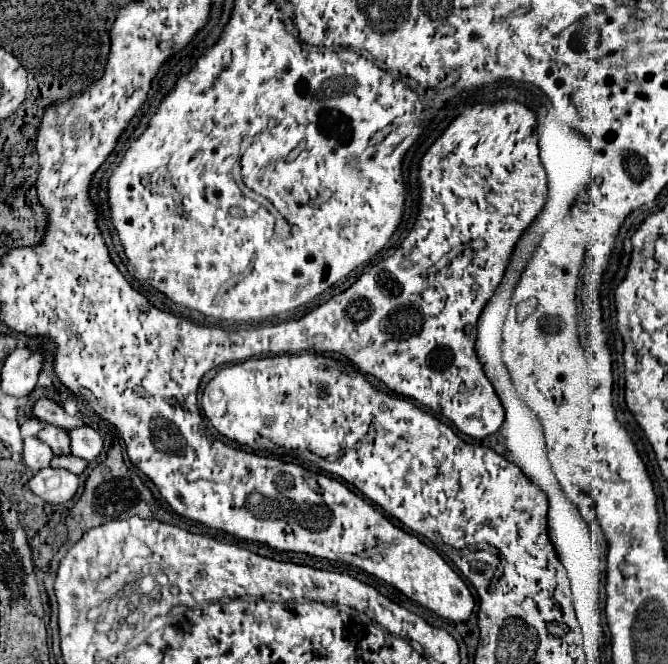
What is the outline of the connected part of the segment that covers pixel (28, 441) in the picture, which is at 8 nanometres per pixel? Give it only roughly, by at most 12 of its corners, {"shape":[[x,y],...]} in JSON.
{"shape":[[24,438],[22,462],[32,472],[48,468],[52,450],[38,438]]}

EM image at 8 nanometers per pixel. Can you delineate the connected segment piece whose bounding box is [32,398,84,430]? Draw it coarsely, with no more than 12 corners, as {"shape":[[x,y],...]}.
{"shape":[[50,398],[36,400],[32,414],[64,430],[84,424]]}

